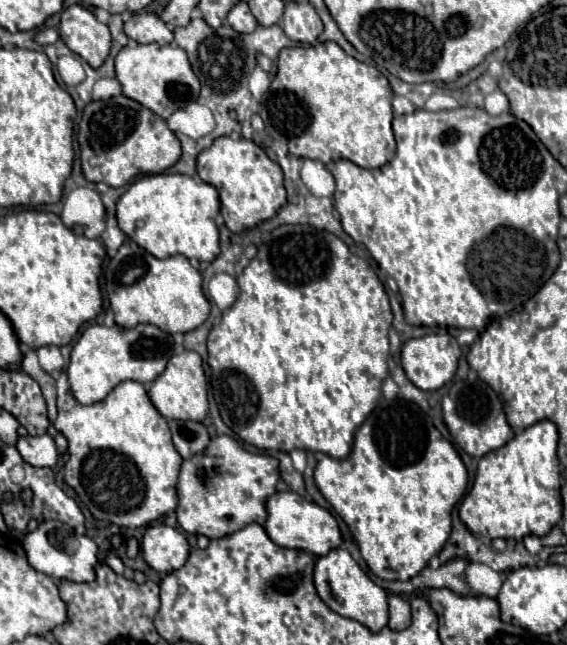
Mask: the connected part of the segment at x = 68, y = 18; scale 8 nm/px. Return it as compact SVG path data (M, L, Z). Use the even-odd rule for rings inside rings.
M72 5L62 11L58 33L60 39L94 69L98 69L110 53L112 37L108 25L100 23L84 5Z

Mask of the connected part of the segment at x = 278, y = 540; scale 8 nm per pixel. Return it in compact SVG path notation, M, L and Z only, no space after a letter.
M278 491L268 499L266 507L268 507L268 519L264 523L264 529L266 529L268 537L280 547L304 549L304 551L320 557L344 543L342 531L338 527L338 521L332 517L332 513L312 501L306 501L298 493Z

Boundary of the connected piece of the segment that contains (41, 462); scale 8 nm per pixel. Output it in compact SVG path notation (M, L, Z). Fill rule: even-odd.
M50 435L20 437L16 449L24 457L24 461L28 461L32 467L54 467L58 461L56 445Z

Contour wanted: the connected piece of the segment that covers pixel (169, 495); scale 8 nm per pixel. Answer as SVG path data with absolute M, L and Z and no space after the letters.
M122 381L102 401L88 407L80 405L72 393L66 393L58 397L58 417L54 427L68 439L70 459L64 465L64 481L78 493L94 519L118 527L146 527L160 515L176 509L176 479L182 457L172 445L166 419L156 411L142 383Z

